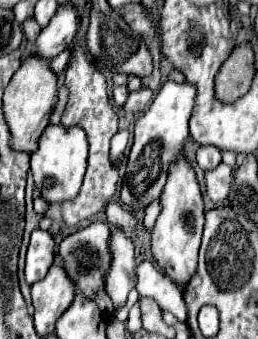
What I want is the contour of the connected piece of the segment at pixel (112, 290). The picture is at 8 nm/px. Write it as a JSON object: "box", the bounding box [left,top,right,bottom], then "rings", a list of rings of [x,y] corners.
{"box":[107,229,137,311],"rings":[[[115,229],[111,235],[111,251],[113,251],[113,267],[109,269],[107,295],[113,303],[113,311],[119,311],[125,305],[129,291],[137,283],[137,273],[135,273],[137,265],[133,257],[131,237]]]}

